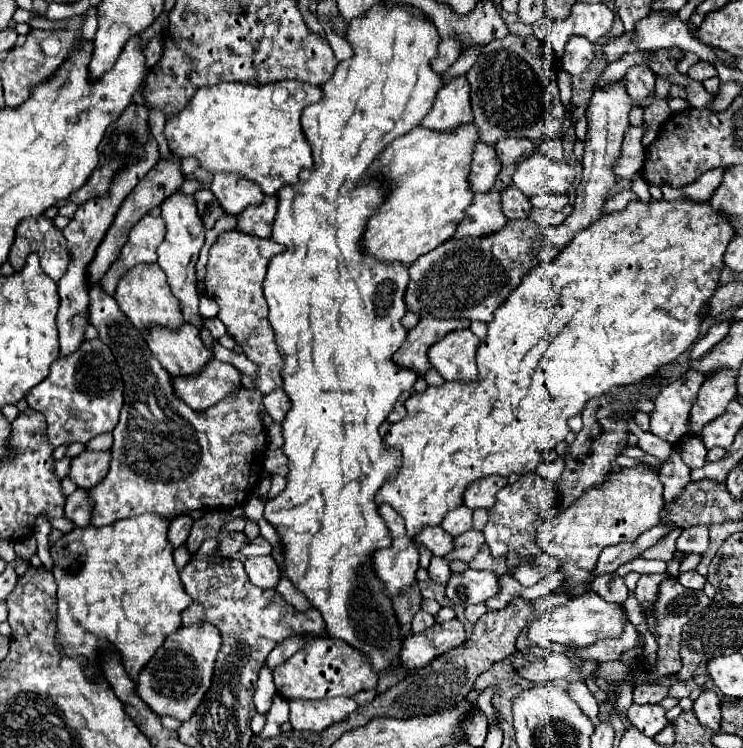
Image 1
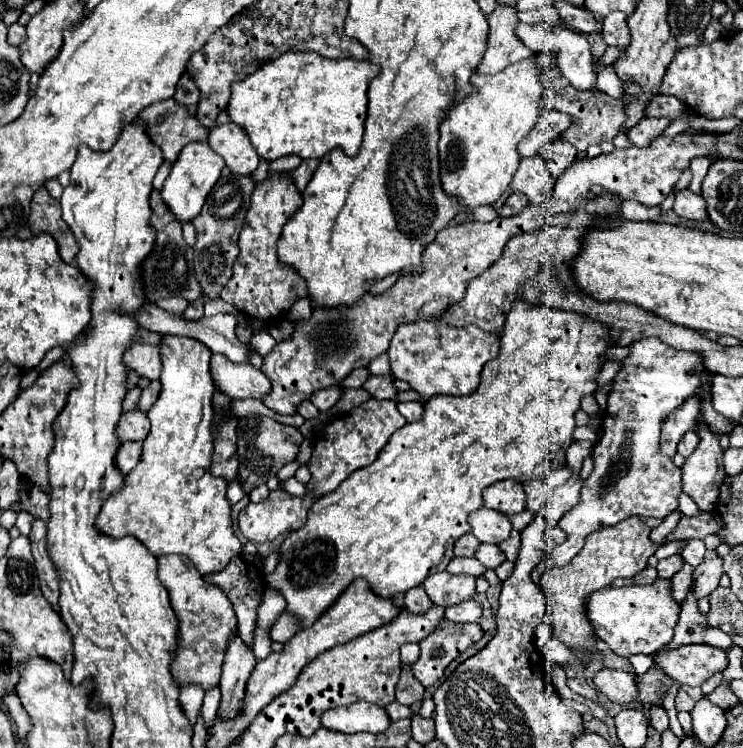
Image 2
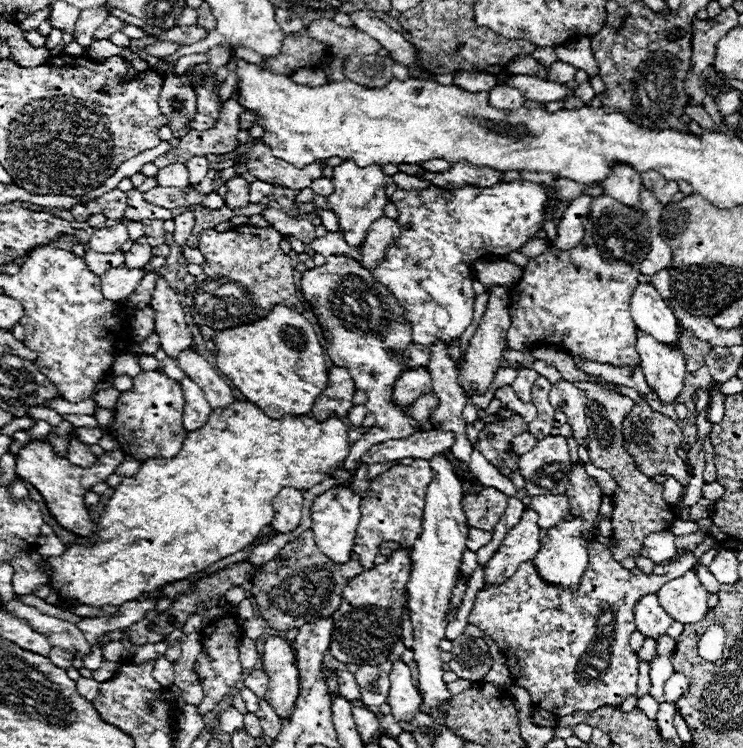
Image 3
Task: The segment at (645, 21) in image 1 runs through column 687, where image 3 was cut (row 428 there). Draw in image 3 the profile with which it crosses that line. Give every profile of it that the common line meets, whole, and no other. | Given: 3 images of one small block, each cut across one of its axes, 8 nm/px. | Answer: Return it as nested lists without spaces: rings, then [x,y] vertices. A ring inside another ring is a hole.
[[[36,420],[34,426],[26,428],[26,434],[30,436],[30,440],[44,440],[50,432],[52,432],[52,426],[44,420]]]

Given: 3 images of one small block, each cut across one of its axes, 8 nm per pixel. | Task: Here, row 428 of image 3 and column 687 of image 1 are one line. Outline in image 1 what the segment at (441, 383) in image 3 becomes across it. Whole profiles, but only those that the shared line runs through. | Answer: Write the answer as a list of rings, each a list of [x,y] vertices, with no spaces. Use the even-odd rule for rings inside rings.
[[[690,436],[688,438],[688,444],[684,442],[684,448],[682,448],[682,454],[684,454],[684,462],[690,466],[690,468],[700,468],[706,464],[706,448],[704,444],[696,438],[696,436]]]

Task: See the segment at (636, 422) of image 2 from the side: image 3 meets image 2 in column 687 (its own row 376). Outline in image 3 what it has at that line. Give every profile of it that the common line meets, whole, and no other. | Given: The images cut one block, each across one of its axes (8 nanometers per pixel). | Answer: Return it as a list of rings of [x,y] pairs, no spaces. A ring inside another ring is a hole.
[[[330,256],[324,266],[306,270],[302,274],[300,292],[310,302],[324,338],[332,344],[326,346],[330,360],[334,362],[334,366],[348,368],[356,390],[362,390],[368,396],[368,402],[350,409],[347,419],[349,417],[351,424],[359,427],[366,412],[372,412],[376,416],[376,426],[372,426],[368,434],[364,434],[350,446],[344,468],[348,472],[354,470],[362,454],[368,452],[368,448],[372,448],[374,444],[386,440],[402,440],[416,432],[432,430],[434,426],[430,422],[416,422],[406,414],[406,406],[398,406],[392,400],[398,376],[406,370],[428,366],[430,348],[412,342],[412,326],[404,320],[404,308],[388,292],[388,288],[372,280],[372,272],[356,260],[350,260],[346,256]]]

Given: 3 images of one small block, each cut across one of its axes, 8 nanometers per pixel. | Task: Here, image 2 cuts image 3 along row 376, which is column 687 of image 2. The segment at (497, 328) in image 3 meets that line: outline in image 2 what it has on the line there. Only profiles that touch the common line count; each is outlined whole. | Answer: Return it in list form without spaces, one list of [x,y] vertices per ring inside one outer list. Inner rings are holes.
[[[700,422],[696,434],[700,442],[682,466],[682,490],[692,496],[700,512],[712,512],[720,494],[720,482],[726,476],[722,466],[724,450],[706,424]]]

